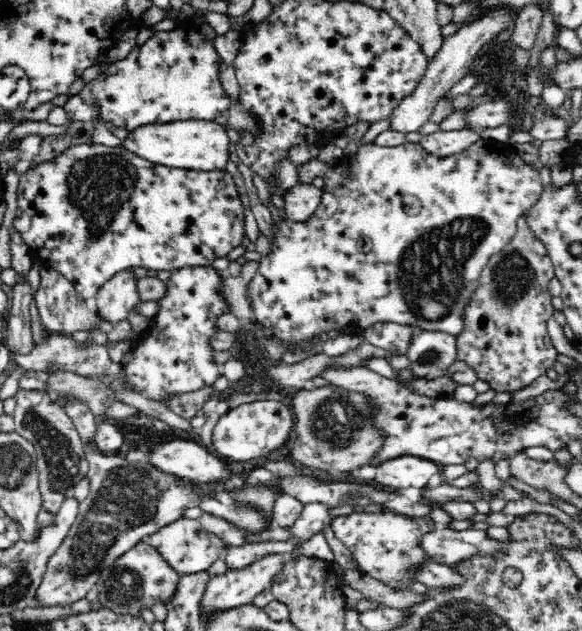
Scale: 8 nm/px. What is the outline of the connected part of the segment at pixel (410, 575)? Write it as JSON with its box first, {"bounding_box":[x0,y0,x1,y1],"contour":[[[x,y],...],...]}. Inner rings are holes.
{"bounding_box":[330,507,438,591],"contour":[[[383,507],[378,511],[370,511],[368,513],[354,511],[350,514],[337,516],[330,525],[336,538],[352,551],[352,557],[354,557],[358,568],[365,571],[368,576],[390,586],[393,590],[412,591],[411,585],[418,581],[416,576],[417,570],[426,561],[432,561],[420,544],[424,534],[438,528],[434,520],[429,516],[408,516]]]}

